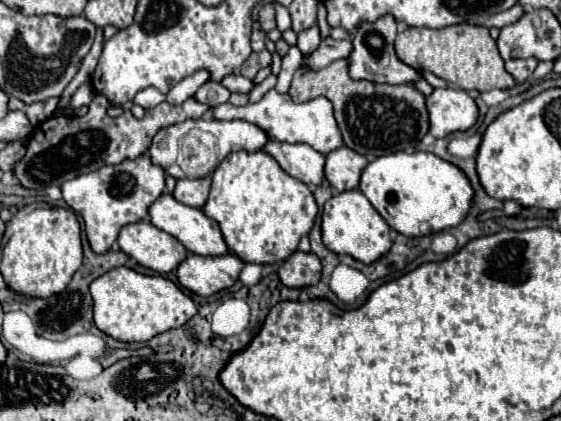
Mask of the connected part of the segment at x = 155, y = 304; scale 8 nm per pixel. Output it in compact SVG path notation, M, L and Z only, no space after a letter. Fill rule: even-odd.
M115 267L113 271L97 277L91 281L89 291L93 297L93 321L97 329L125 343L145 343L163 331L183 327L197 313L191 297L173 281L143 275L129 267Z

